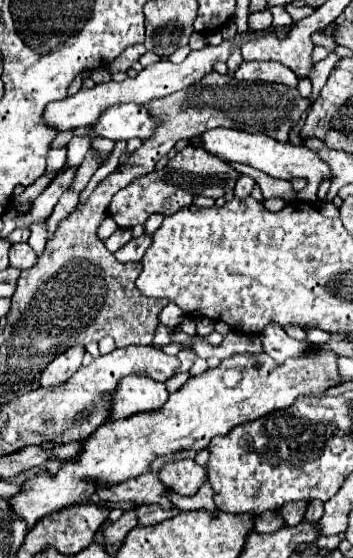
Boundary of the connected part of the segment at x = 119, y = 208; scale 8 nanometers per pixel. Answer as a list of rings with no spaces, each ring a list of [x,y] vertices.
[[[188,144],[162,170],[144,174],[132,180],[126,188],[118,190],[110,202],[110,216],[120,228],[132,228],[136,224],[144,224],[148,216],[154,212],[160,212],[164,216],[174,214],[182,206],[188,206],[194,196],[220,198],[226,192],[234,190],[234,184],[238,178],[240,178],[240,172],[232,164],[220,160],[214,154],[208,154],[204,148]]]

